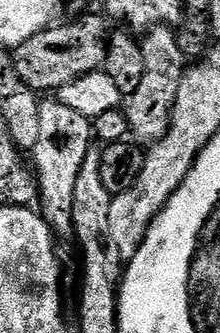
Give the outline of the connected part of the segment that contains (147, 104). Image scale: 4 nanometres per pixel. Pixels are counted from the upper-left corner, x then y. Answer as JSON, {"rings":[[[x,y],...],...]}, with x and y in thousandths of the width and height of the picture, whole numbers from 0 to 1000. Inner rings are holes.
{"rings":[[[705,78],[645,105],[659,228],[641,237],[641,255],[627,258],[623,276],[582,282],[568,294],[586,402],[618,429],[700,432],[723,426],[750,408],[777,369],[777,327],[805,300],[805,264],[823,264],[841,207],[841,177],[795,108],[800,93],[773,78]]]}

